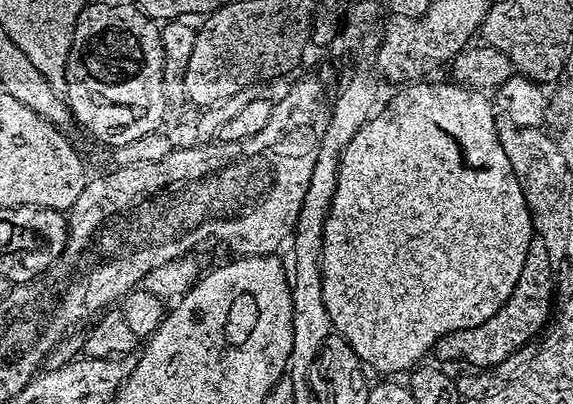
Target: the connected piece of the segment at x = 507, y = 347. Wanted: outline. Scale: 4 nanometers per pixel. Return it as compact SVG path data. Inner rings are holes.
M533 236L526 251L526 259L518 275L517 284L497 313L487 318L482 325L447 334L435 343L432 355L442 361L464 361L478 369L490 369L506 362L518 349L522 348L532 337L539 335L549 324L548 317L552 307L552 271L546 245Z

